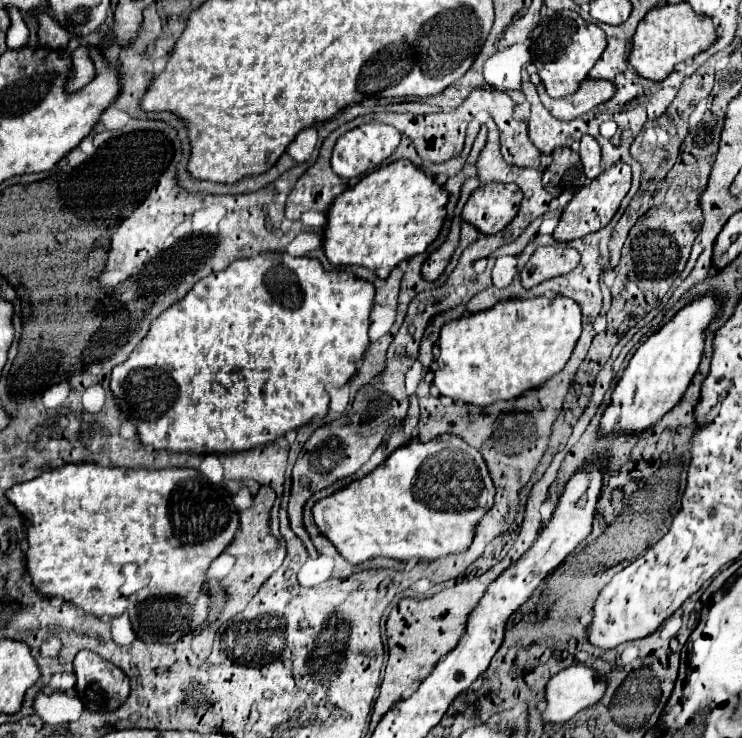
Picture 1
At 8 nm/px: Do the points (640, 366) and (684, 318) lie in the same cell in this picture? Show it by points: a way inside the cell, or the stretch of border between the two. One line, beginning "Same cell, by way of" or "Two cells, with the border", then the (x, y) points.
Same cell, by way of (671, 341)

